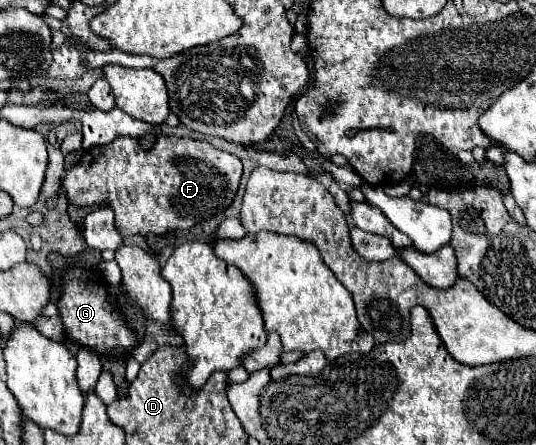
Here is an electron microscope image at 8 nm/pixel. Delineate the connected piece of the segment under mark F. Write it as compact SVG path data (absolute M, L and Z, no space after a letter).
M118 136L106 146L90 148L82 154L80 162L74 164L62 184L68 194L68 204L78 208L90 208L90 206L108 206L114 210L116 216L116 230L122 238L134 236L134 234L154 234L154 236L166 236L168 232L176 230L188 230L198 222L210 220L212 216L224 212L238 190L242 176L242 162L222 150L216 150L212 144L204 140L192 140L192 138L176 138L176 136L162 136L154 142L152 148L144 150L140 146L138 138L132 136Z

